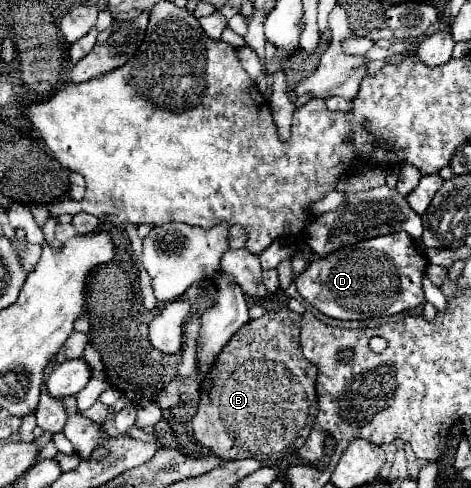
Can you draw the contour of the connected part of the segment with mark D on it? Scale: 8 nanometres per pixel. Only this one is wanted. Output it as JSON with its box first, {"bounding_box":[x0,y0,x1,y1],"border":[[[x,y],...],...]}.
{"bounding_box":[295,233,429,321],"border":[[[391,233],[361,241],[313,263],[295,279],[299,295],[327,317],[367,321],[403,313],[423,305],[423,277],[429,261],[407,233]]]}

